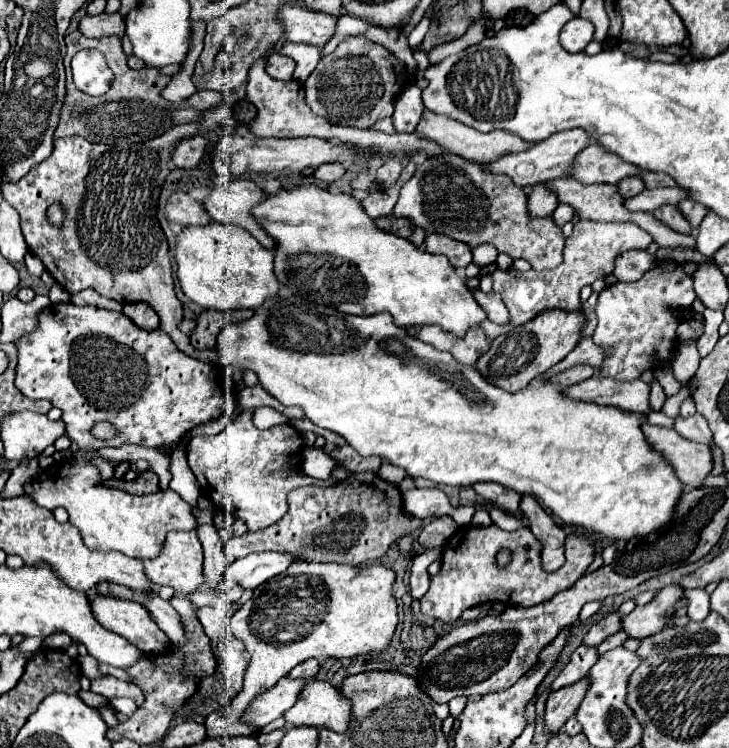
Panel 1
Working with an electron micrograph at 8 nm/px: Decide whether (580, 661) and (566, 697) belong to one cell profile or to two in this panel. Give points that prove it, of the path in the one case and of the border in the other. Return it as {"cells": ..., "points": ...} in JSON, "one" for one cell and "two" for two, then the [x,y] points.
{"cells":"two","points":[[553,691],[560,690],[565,686],[569,686],[569,684],[577,682],[577,680],[580,680],[581,678],[583,678],[583,676],[588,675]]}

